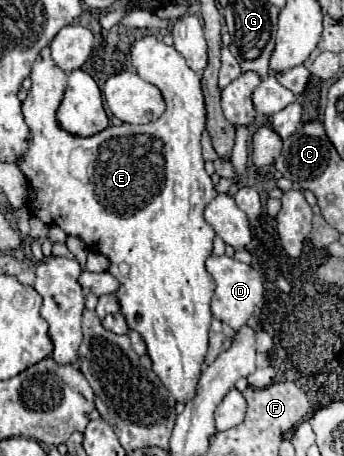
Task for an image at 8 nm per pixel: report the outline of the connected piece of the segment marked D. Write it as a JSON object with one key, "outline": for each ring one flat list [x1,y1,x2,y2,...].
{"outline":[[210,256,206,260,206,270,210,272,216,288,212,296,212,316,228,324,232,330,238,330,246,324,246,320,254,314,256,306,264,302,264,284,262,272,254,270,252,266,238,262,228,256]]}

